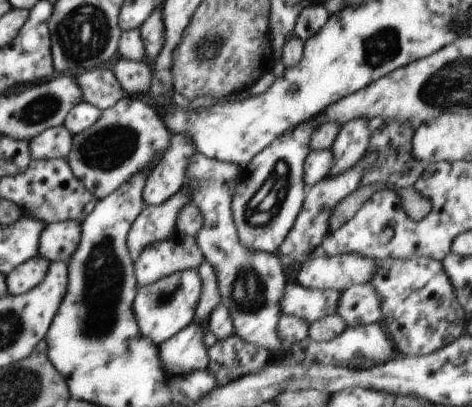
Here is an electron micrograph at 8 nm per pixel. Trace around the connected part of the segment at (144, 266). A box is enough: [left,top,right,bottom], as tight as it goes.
[134,229,204,287]

